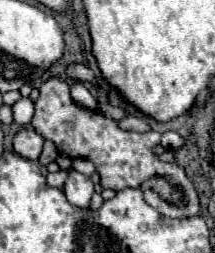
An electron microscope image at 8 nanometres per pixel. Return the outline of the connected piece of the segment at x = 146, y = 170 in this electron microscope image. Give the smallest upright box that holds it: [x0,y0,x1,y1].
[31,78,199,218]

